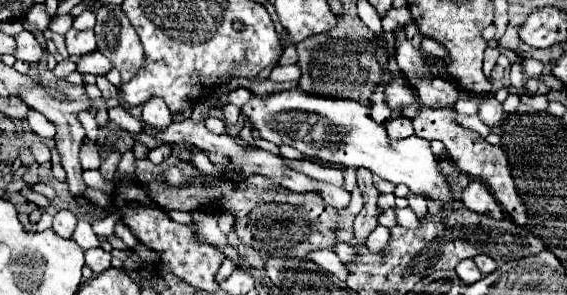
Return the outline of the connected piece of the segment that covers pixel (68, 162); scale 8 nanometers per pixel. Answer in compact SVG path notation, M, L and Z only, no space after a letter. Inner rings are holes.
M42 89L20 91L18 97L20 97L28 107L40 111L48 121L52 121L52 123L56 125L56 137L54 137L54 141L56 141L56 149L58 149L62 167L64 167L64 171L66 171L66 175L68 175L66 183L68 183L70 193L72 193L74 197L82 197L86 185L84 185L84 181L82 181L82 167L80 167L80 161L78 161L78 151L80 151L80 145L82 145L82 139L86 137L86 131L84 131L84 127L82 127L80 121L78 121L78 111L88 109L88 107L92 105L92 101L56 101L56 99L52 99L50 95L46 95Z

